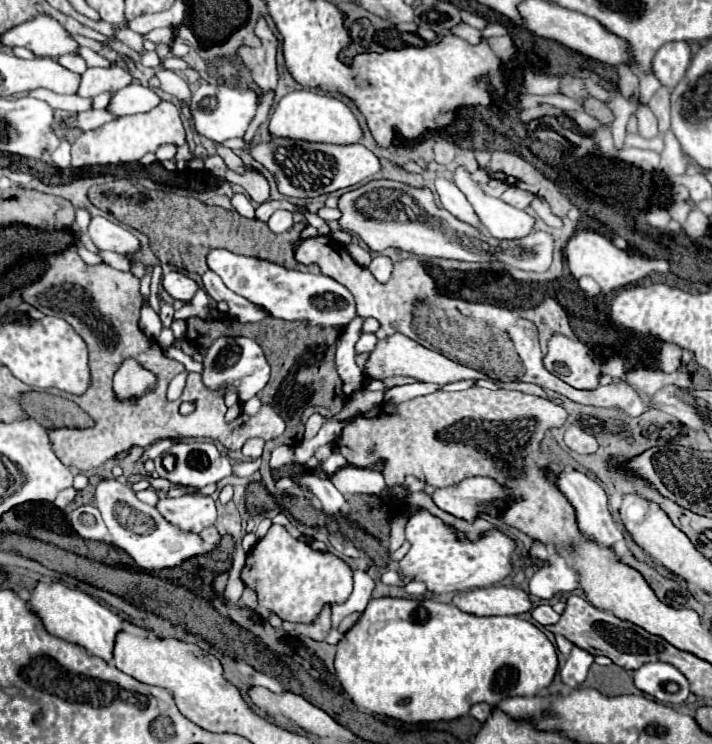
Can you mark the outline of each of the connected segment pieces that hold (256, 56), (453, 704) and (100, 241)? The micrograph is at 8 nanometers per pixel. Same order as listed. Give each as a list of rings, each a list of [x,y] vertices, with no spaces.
[[[260,20],[256,24],[256,36],[262,40],[262,46],[260,48],[240,48],[240,56],[246,64],[246,68],[250,70],[254,82],[260,88],[260,96],[258,96],[258,104],[260,104],[262,98],[268,92],[272,92],[278,82],[278,72],[276,72],[278,40],[272,34],[272,30],[268,28],[266,20]]]
[[[372,598],[362,620],[338,642],[334,668],[342,690],[358,708],[406,724],[418,724],[456,720],[468,714],[478,702],[498,706],[498,700],[510,696],[538,696],[538,692],[550,686],[558,670],[558,658],[546,634],[520,616],[480,618],[458,610],[454,604],[440,604],[434,600]]]
[[[102,216],[92,218],[88,232],[92,242],[100,250],[110,250],[122,256],[134,256],[136,252],[140,252],[140,240],[120,224],[110,222],[108,218]]]

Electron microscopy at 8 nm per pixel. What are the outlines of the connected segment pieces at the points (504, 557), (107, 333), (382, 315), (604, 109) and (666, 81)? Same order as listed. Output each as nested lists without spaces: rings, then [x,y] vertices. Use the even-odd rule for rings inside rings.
[[[418,510],[408,526],[406,540],[412,544],[410,552],[400,560],[400,572],[404,578],[420,580],[430,592],[462,592],[470,588],[484,588],[504,580],[512,566],[514,542],[504,532],[488,532],[478,542],[468,542],[458,538],[452,528],[446,528],[438,518],[430,516],[426,510]]]
[[[68,248],[66,252],[54,256],[46,274],[22,292],[22,300],[42,314],[64,318],[78,332],[78,336],[82,336],[90,354],[90,388],[82,396],[70,396],[68,392],[62,392],[62,396],[76,402],[86,414],[90,414],[96,426],[88,430],[48,430],[56,456],[66,466],[92,470],[122,450],[132,446],[148,446],[162,438],[212,438],[218,440],[226,450],[240,450],[250,438],[272,440],[280,436],[284,432],[284,420],[268,404],[264,404],[256,415],[241,414],[231,422],[224,422],[226,404],[222,394],[208,392],[200,380],[200,374],[196,372],[188,374],[184,394],[178,400],[170,402],[166,398],[170,380],[184,372],[184,366],[166,358],[162,348],[140,332],[138,316],[142,308],[142,294],[138,284],[140,280],[130,272],[114,270],[108,264],[86,266],[78,252]],[[128,356],[136,358],[144,368],[158,376],[158,388],[152,394],[146,394],[142,400],[120,402],[112,394],[112,374]],[[184,400],[196,404],[196,410],[190,416],[178,414],[178,406]]]
[[[316,236],[316,238],[308,238],[308,240],[302,240],[302,244],[296,248],[296,260],[300,264],[316,264],[320,268],[320,272],[324,276],[330,276],[334,278],[336,282],[340,282],[342,286],[346,286],[354,300],[356,300],[356,308],[358,308],[358,316],[360,318],[376,318],[380,322],[380,328],[376,332],[376,336],[382,340],[394,332],[400,332],[412,340],[418,338],[416,330],[412,328],[412,310],[414,310],[414,304],[422,298],[428,298],[428,296],[438,296],[438,292],[434,290],[434,284],[428,280],[426,282],[426,272],[424,272],[424,266],[416,260],[416,258],[406,258],[406,260],[400,260],[394,264],[394,272],[392,272],[392,278],[386,282],[386,284],[380,284],[370,272],[368,268],[362,268],[358,266],[350,254],[346,252],[344,244],[336,242],[334,238],[330,236]]]
[[[588,96],[588,98],[584,100],[584,108],[586,108],[586,112],[588,112],[590,116],[598,118],[598,120],[604,122],[604,124],[610,124],[610,122],[614,120],[614,116],[612,116],[612,112],[608,110],[608,106],[602,104],[602,102],[598,102],[598,100],[592,98],[592,96]]]
[[[674,42],[674,44],[664,44],[654,60],[652,60],[652,70],[656,78],[662,82],[666,88],[674,88],[678,80],[686,74],[686,68],[690,66],[690,44],[688,42]]]

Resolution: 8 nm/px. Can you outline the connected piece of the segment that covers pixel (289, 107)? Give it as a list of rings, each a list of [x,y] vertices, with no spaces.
[[[294,90],[286,94],[274,108],[270,116],[268,130],[274,138],[292,138],[292,140],[306,140],[306,142],[330,142],[330,144],[354,144],[362,138],[362,130],[358,126],[356,116],[352,110],[332,98],[322,96],[310,90]]]

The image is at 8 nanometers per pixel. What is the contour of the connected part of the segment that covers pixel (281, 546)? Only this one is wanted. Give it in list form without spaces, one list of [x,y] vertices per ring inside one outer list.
[[[272,524],[270,530],[266,532],[266,536],[260,538],[252,546],[252,550],[246,554],[246,564],[240,572],[240,580],[244,582],[244,586],[248,590],[256,592],[260,606],[268,608],[268,612],[276,614],[280,620],[298,622],[298,624],[310,624],[310,622],[318,620],[318,616],[326,604],[330,604],[330,606],[344,604],[346,596],[350,596],[350,588],[354,582],[352,568],[348,562],[344,562],[342,558],[338,558],[332,552],[312,550],[304,540],[290,536],[286,526],[282,526],[282,524]]]

